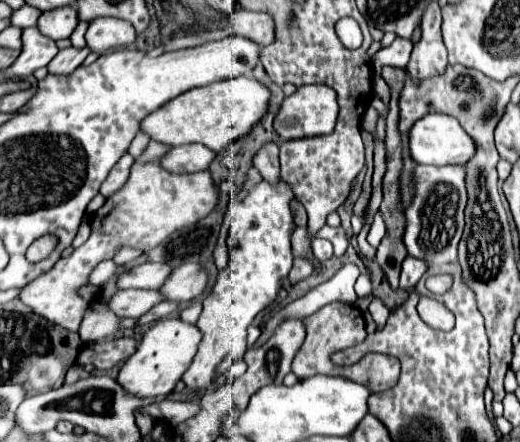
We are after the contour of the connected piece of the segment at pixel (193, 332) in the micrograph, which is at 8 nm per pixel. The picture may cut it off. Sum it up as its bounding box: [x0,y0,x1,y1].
[117,316,201,398]

